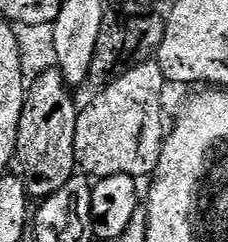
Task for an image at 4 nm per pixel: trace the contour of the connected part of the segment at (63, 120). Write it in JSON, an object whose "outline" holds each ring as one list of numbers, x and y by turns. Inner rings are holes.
{"outline":[[57,68,44,71,29,83,24,112,20,112,20,128,16,132,17,169,26,184,31,199,51,198,79,169,76,156,76,124,80,111,70,95,72,86]]}

